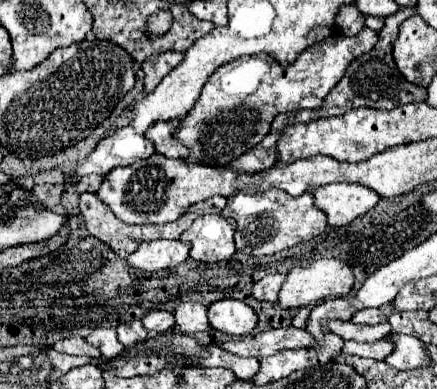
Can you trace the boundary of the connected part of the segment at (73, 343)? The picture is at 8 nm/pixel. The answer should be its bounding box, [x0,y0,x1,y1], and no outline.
[52,336,101,358]

